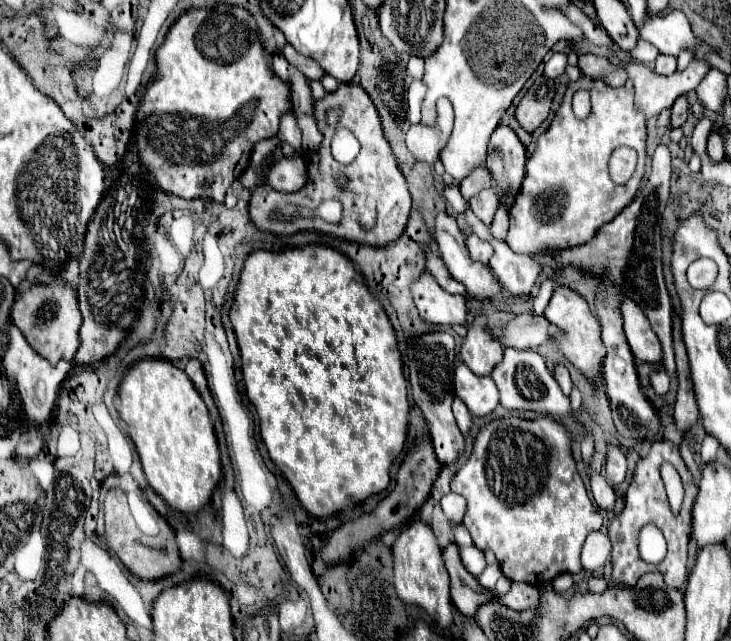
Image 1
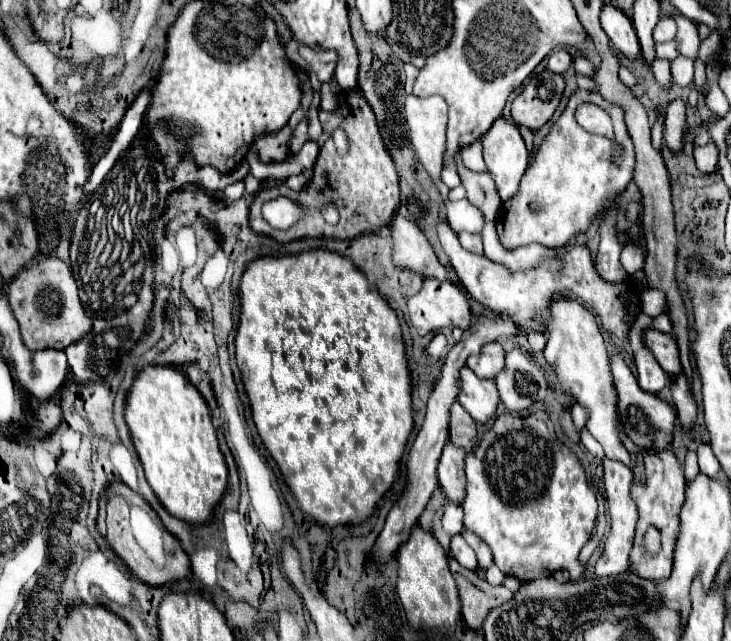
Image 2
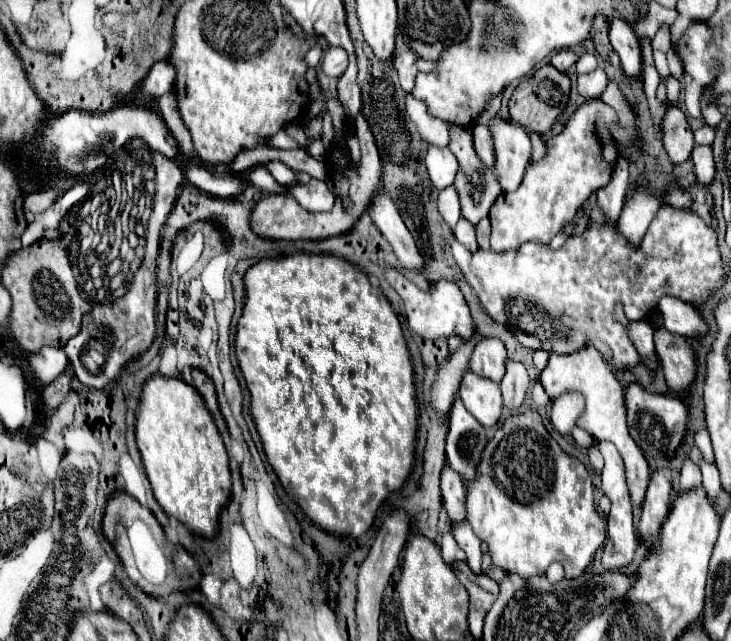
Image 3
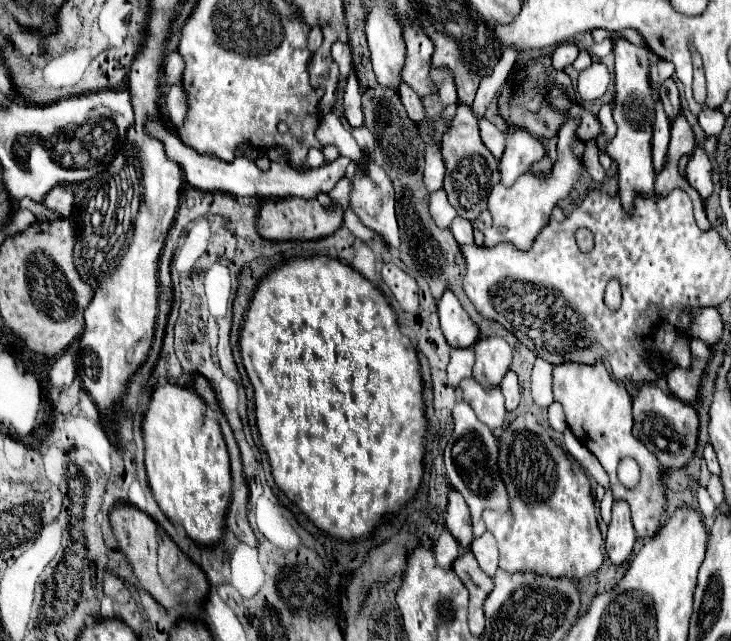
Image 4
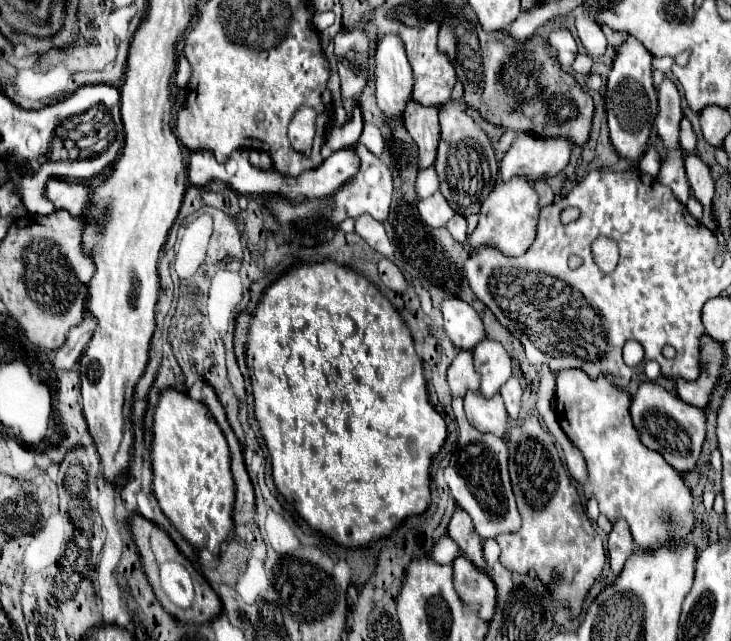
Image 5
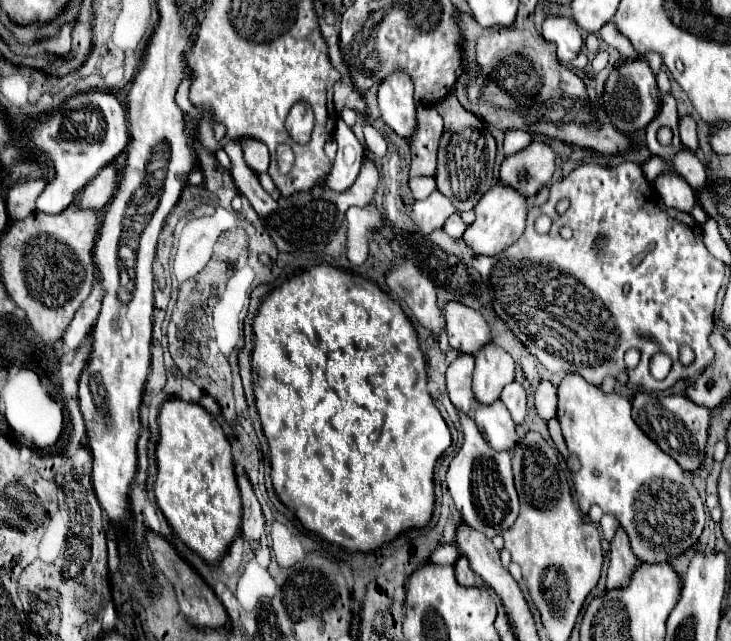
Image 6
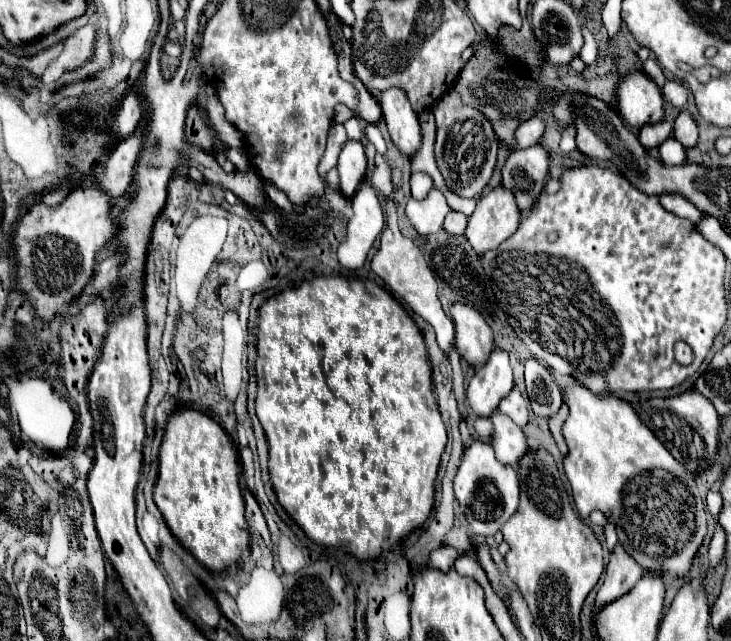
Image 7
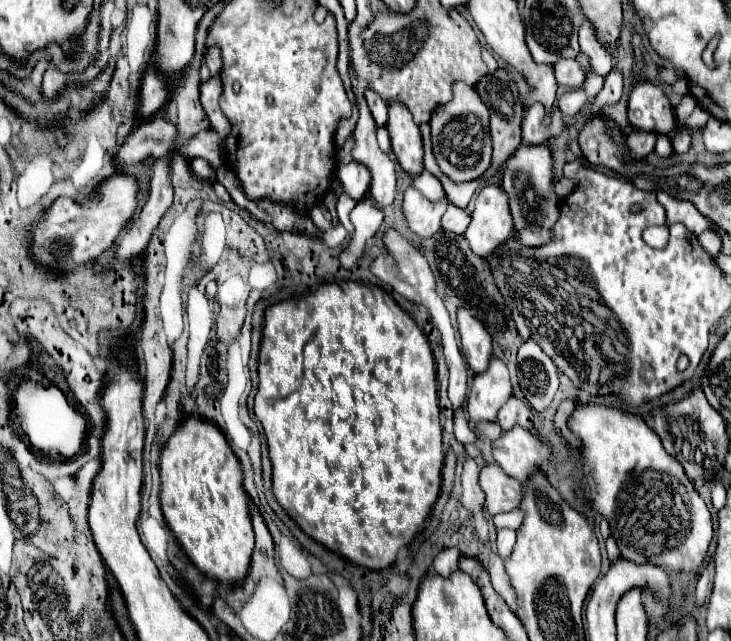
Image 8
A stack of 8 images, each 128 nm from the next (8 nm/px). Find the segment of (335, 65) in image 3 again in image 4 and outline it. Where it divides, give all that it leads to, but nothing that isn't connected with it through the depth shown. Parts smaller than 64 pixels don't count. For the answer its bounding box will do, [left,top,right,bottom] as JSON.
[332,42,352,78]

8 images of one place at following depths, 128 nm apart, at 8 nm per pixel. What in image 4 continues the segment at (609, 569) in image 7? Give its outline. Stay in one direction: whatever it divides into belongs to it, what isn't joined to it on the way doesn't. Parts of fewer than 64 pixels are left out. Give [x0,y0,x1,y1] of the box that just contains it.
[606,500,636,564]

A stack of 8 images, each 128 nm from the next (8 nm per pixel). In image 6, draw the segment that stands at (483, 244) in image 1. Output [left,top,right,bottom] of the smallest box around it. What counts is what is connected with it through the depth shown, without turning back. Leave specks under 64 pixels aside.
[444,212,466,238]

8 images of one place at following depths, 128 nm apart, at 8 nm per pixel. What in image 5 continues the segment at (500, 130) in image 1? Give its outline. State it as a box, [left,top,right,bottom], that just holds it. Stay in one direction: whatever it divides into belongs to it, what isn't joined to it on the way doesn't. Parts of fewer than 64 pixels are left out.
[500,134,570,182]

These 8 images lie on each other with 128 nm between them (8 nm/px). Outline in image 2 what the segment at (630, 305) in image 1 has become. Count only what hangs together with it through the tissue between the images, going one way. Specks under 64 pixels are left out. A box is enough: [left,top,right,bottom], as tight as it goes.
[644,328,682,378]

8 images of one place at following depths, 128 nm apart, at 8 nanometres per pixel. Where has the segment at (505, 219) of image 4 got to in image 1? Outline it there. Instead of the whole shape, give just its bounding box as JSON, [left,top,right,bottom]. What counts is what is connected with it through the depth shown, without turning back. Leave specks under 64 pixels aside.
[506,76,646,254]

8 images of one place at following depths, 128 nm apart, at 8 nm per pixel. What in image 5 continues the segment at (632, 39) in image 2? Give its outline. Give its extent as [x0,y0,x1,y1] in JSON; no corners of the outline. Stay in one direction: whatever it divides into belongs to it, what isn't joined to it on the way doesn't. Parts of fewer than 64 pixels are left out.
[604,40,658,166]

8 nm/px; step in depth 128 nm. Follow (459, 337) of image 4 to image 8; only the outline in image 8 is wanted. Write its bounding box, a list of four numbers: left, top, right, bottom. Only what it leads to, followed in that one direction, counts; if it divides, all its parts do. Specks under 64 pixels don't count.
[458,308,492,374]

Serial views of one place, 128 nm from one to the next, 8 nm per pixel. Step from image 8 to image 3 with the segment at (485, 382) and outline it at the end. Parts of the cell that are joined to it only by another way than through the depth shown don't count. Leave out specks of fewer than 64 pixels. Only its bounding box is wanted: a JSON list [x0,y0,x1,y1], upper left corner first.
[470,338,506,382]

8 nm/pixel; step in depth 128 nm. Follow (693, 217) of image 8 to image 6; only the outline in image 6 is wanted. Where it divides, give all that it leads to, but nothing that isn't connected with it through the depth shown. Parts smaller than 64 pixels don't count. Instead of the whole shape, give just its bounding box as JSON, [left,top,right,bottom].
[656,176,696,212]

